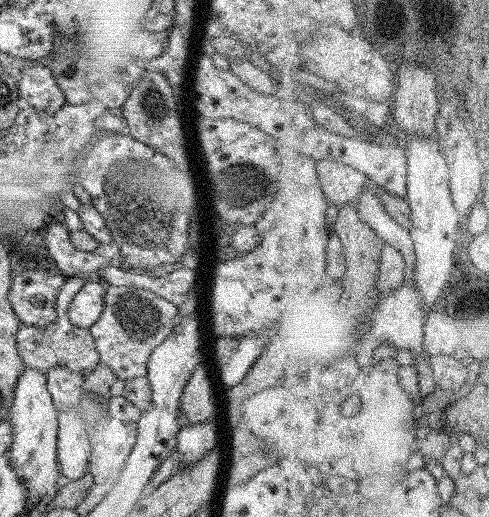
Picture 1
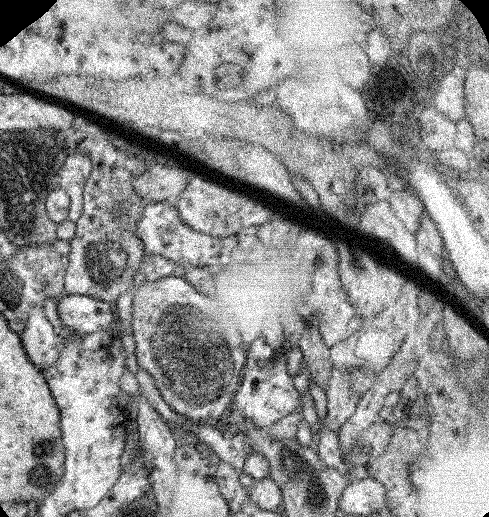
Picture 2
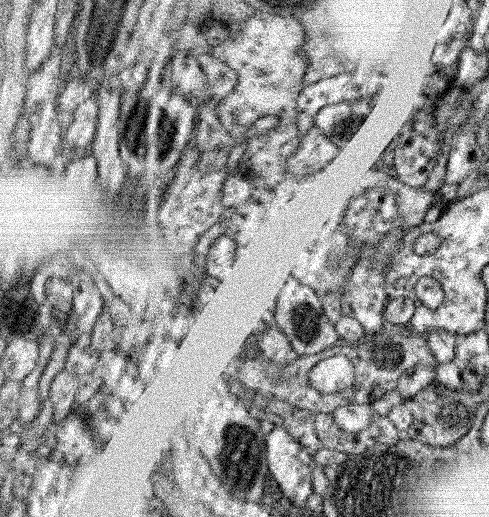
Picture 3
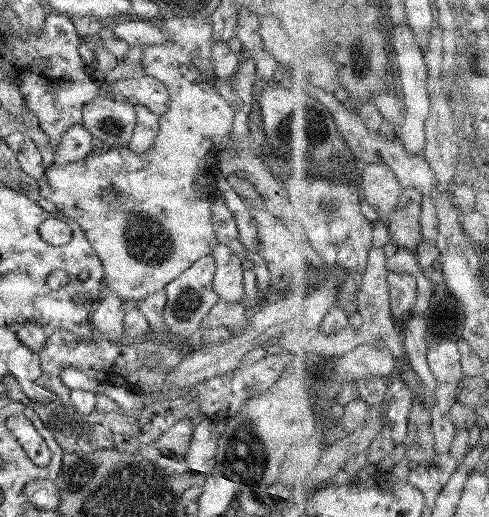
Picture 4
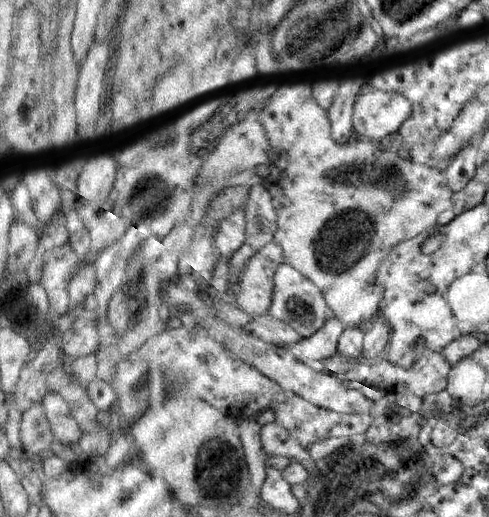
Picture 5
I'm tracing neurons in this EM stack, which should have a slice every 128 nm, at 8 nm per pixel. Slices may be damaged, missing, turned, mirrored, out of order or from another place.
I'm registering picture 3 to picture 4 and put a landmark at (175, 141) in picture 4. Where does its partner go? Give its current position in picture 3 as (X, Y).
(286, 140)

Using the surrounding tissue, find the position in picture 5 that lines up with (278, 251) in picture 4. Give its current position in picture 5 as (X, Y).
(202, 241)

